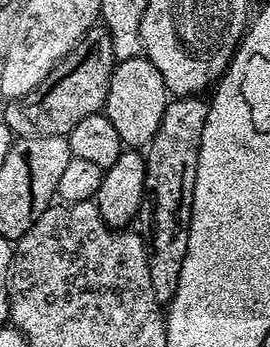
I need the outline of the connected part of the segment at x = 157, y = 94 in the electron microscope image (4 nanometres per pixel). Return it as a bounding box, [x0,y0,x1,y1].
[104,55,167,151]

